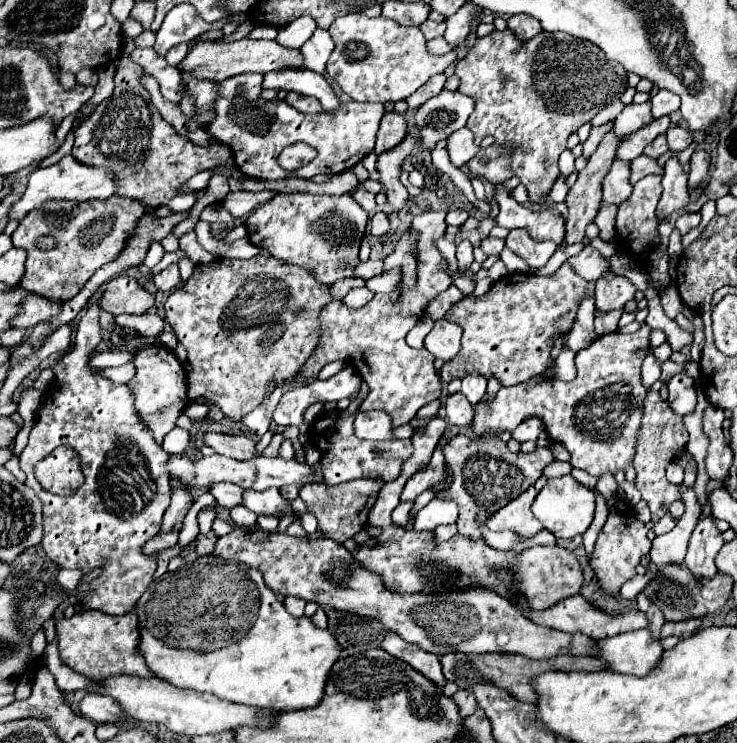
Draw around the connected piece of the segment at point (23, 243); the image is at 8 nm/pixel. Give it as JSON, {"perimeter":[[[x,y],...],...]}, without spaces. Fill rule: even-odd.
{"perimeter":[[[123,196],[91,202],[47,202],[47,206],[27,214],[23,222],[19,222],[19,228],[13,232],[13,244],[27,252],[25,274],[19,284],[29,292],[49,300],[73,298],[97,268],[113,262],[121,254],[143,214],[145,206],[139,200]],[[41,236],[53,236],[57,242],[55,248],[41,250],[37,246],[37,238]]]}

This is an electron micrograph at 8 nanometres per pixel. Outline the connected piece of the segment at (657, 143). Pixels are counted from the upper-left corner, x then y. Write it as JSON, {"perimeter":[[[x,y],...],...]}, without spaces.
{"perimeter":[[[659,134],[651,144],[645,146],[643,154],[651,156],[651,158],[659,158],[663,152],[667,152],[667,142],[665,142],[665,134]]]}

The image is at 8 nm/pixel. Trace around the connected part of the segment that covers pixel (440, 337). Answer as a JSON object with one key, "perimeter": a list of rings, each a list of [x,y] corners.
{"perimeter":[[[437,320],[435,328],[425,338],[425,348],[435,358],[449,362],[461,350],[461,328],[447,322],[447,320]]]}

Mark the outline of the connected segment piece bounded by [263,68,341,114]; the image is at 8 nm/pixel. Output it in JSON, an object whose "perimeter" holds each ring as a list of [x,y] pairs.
{"perimeter":[[[285,68],[277,72],[267,72],[263,78],[263,88],[273,88],[273,90],[293,90],[303,96],[313,96],[321,102],[323,112],[333,114],[339,110],[341,100],[337,98],[331,82],[317,72],[311,72],[307,68]]]}

